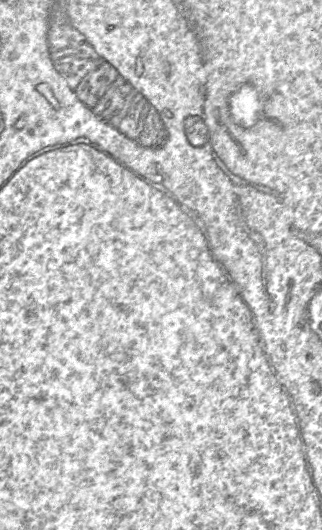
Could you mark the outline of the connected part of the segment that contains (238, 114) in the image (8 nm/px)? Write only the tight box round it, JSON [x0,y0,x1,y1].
[229,85,263,127]

